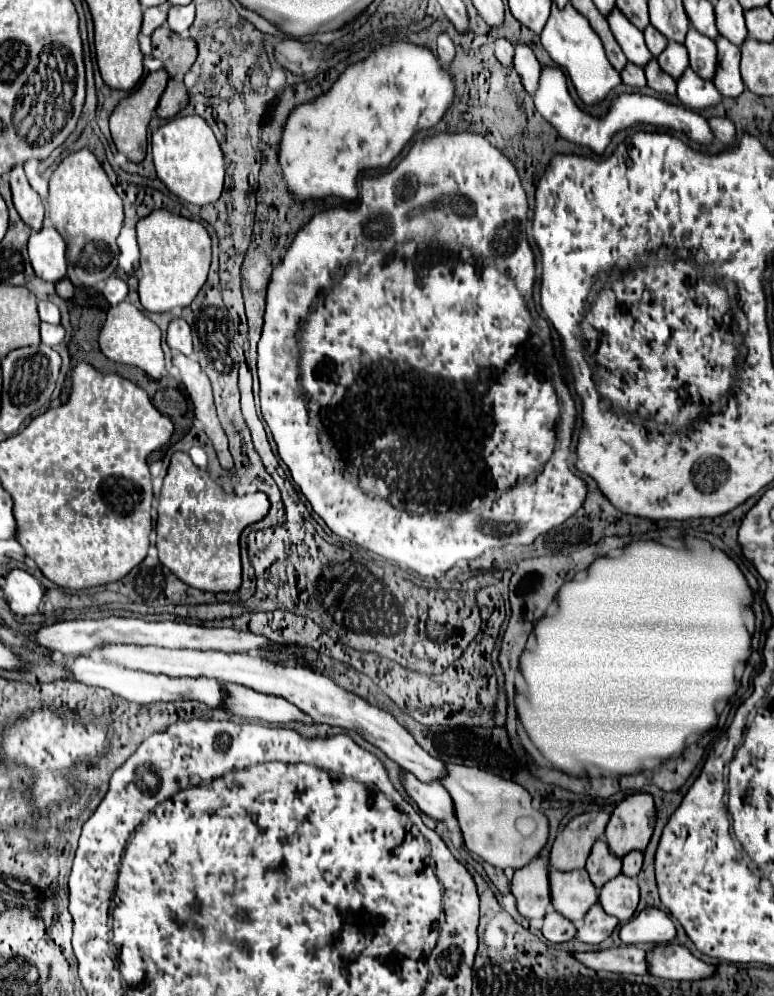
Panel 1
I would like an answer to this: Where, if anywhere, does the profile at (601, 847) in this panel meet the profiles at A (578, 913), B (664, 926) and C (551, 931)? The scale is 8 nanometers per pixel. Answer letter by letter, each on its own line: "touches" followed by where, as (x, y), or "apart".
A: touches (590, 879)
B: apart
C: apart

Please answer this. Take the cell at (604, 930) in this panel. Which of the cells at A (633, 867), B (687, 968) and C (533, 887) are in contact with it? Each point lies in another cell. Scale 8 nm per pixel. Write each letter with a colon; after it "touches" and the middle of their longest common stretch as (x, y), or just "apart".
A: apart
B: apart
C: apart

